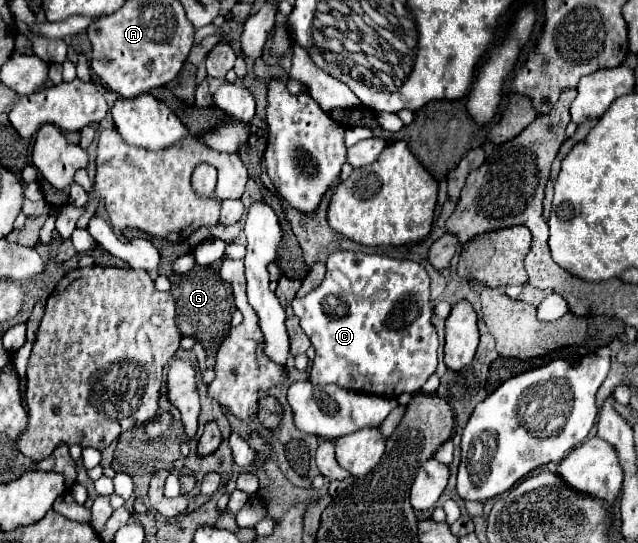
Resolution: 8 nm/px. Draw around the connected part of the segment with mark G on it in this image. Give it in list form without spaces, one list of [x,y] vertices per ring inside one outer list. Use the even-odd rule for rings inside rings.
[[[129,231],[129,237],[147,237],[151,239],[151,243],[159,249],[161,253],[161,261],[159,261],[159,273],[167,275],[171,281],[171,295],[175,297],[175,305],[177,305],[177,329],[183,337],[195,337],[207,353],[207,369],[213,369],[215,365],[215,353],[217,347],[221,345],[223,337],[227,335],[229,327],[231,327],[231,315],[235,311],[235,303],[233,303],[233,295],[231,291],[227,291],[225,283],[221,281],[221,277],[217,275],[217,271],[213,267],[201,267],[195,265],[187,275],[175,275],[173,273],[173,261],[183,255],[189,253],[189,247],[185,247],[185,241],[181,243],[169,243],[157,237],[151,237],[143,231]]]

